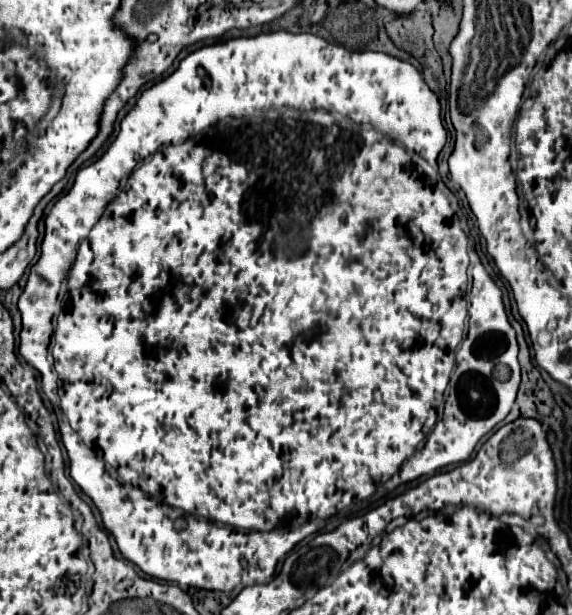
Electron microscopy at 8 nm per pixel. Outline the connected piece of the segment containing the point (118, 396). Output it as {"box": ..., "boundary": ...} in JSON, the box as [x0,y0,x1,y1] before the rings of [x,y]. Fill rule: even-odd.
{"box":[17,31,521,593],"boundary":[[[275,31],[275,33],[261,33],[261,35],[255,35],[255,37],[232,37],[193,51],[191,55],[185,57],[185,61],[179,63],[179,67],[173,71],[173,75],[169,75],[163,81],[155,83],[153,87],[145,89],[143,95],[139,97],[139,101],[135,103],[135,107],[121,121],[119,135],[109,145],[105,155],[97,160],[97,163],[91,163],[89,167],[81,169],[77,173],[77,179],[75,179],[73,187],[52,206],[49,215],[45,218],[46,229],[43,243],[41,243],[41,257],[31,267],[31,275],[27,279],[27,285],[25,285],[25,289],[23,289],[23,293],[19,297],[19,311],[21,317],[23,317],[23,331],[20,333],[17,352],[31,367],[35,367],[39,371],[41,387],[43,387],[43,393],[47,395],[47,399],[51,403],[59,403],[59,397],[61,397],[61,403],[63,403],[61,411],[65,415],[59,417],[59,433],[61,433],[61,441],[63,441],[63,445],[67,449],[67,455],[69,455],[69,461],[71,461],[71,465],[69,465],[71,479],[81,487],[81,491],[99,509],[101,521],[103,521],[105,529],[109,533],[113,533],[115,543],[117,543],[121,555],[125,559],[133,561],[145,575],[151,575],[151,577],[157,577],[157,579],[165,579],[165,581],[171,581],[171,583],[179,583],[179,585],[189,585],[189,587],[197,587],[197,589],[211,589],[211,591],[225,591],[225,593],[233,591],[235,587],[265,583],[265,581],[269,581],[273,577],[277,561],[287,551],[291,551],[295,543],[299,543],[301,539],[305,539],[309,535],[309,525],[301,525],[301,523],[305,523],[311,515],[327,519],[333,513],[345,509],[347,505],[351,505],[351,503],[355,503],[359,499],[371,497],[379,485],[382,485],[382,491],[390,492],[400,484],[413,481],[413,479],[417,479],[421,475],[433,475],[439,467],[467,461],[469,455],[473,453],[477,441],[485,433],[489,433],[499,421],[503,421],[507,417],[507,413],[513,407],[515,393],[519,389],[519,379],[521,379],[521,371],[519,371],[519,363],[517,363],[519,347],[517,347],[515,331],[509,325],[509,319],[507,319],[507,313],[505,313],[503,293],[493,283],[493,279],[487,275],[487,271],[481,267],[481,263],[473,265],[471,305],[467,307],[467,287],[469,287],[469,275],[467,275],[469,251],[467,249],[469,249],[469,239],[463,233],[463,229],[459,225],[459,219],[457,219],[455,211],[449,205],[447,195],[439,189],[437,181],[433,181],[431,177],[425,175],[427,168],[437,170],[437,158],[439,151],[445,145],[445,141],[447,141],[447,133],[445,133],[443,123],[441,123],[439,99],[429,89],[429,85],[425,83],[421,73],[407,61],[395,59],[395,57],[385,55],[385,53],[375,53],[375,51],[363,51],[363,53],[347,51],[341,45],[329,43],[329,41],[325,41],[325,39],[317,37],[317,35],[311,35],[311,33]],[[237,161],[245,161],[245,165],[249,165],[249,181],[245,181],[243,171],[237,169],[239,167],[239,165],[235,165]],[[61,261],[65,261],[65,263],[71,261],[71,267],[65,265],[65,271],[69,269],[67,271],[67,281],[65,281],[65,291],[59,291],[61,289]],[[55,291],[59,293],[61,311],[57,315],[55,345],[53,345],[53,351],[49,351],[53,323],[47,325],[49,321],[45,321],[45,293],[49,293],[49,299],[51,299]],[[467,313],[469,313],[469,327],[467,327],[467,335],[463,339],[465,315]],[[107,467],[111,467],[113,473],[117,473],[117,477],[113,477],[107,471]]]}

